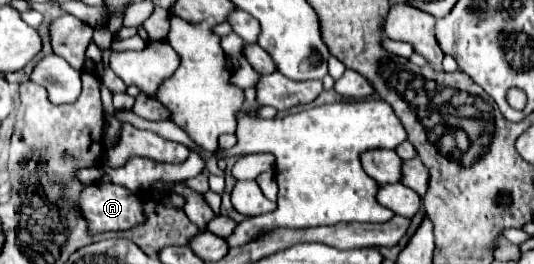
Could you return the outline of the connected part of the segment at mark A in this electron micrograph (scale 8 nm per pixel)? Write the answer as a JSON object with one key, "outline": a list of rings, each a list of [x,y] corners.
{"outline":[[[92,183],[86,185],[80,193],[78,207],[82,211],[82,217],[88,223],[88,233],[106,233],[106,231],[128,231],[140,223],[144,223],[144,205],[138,195],[130,193],[126,187],[112,185],[112,183]]]}

